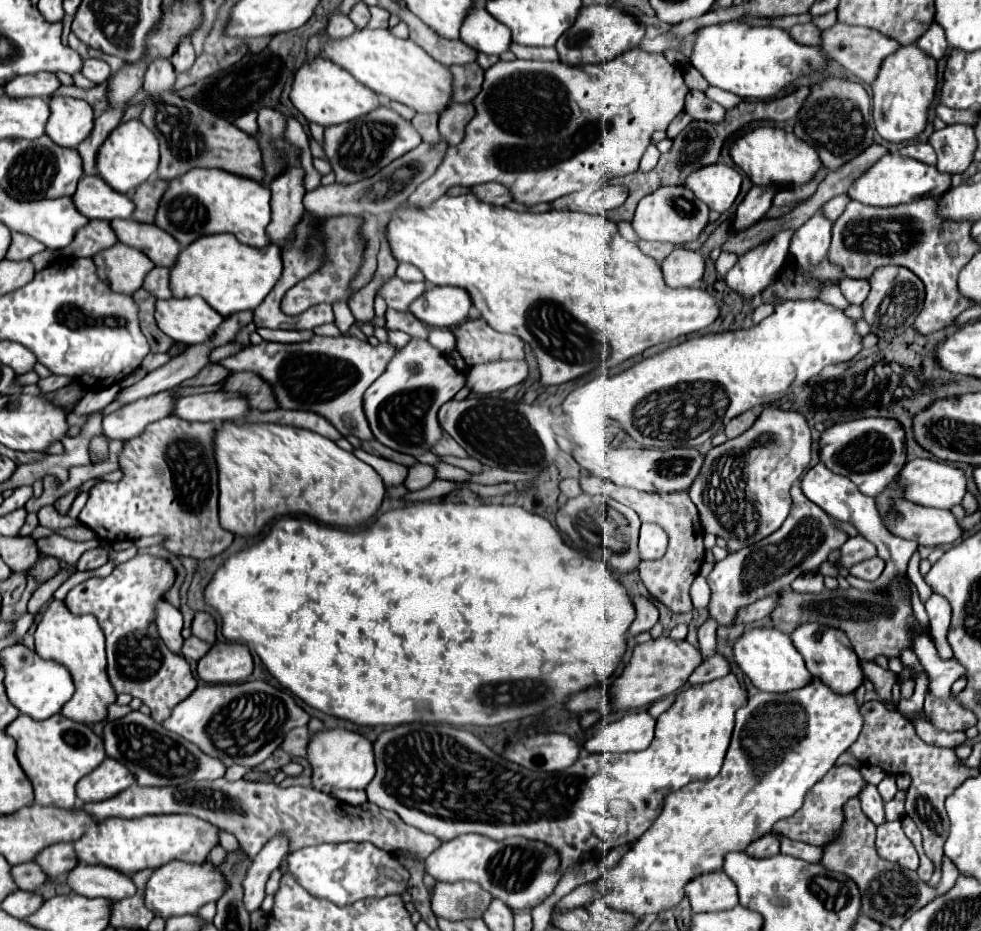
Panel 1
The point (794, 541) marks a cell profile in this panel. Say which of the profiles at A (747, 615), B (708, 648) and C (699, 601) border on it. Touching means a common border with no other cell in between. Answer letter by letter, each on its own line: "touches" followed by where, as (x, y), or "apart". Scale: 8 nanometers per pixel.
A: touches (753, 602)
B: touches (714, 619)
C: touches (710, 592)

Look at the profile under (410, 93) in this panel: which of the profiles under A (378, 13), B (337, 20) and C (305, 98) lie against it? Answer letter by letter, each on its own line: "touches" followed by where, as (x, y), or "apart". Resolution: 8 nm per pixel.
A: touches (377, 28)
B: touches (342, 37)
C: touches (353, 76)

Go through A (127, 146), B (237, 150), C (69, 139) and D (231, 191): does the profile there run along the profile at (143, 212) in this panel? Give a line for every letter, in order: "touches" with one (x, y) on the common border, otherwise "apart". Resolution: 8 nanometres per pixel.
A: touches (141, 184)
B: touches (162, 178)
C: apart
D: touches (159, 201)

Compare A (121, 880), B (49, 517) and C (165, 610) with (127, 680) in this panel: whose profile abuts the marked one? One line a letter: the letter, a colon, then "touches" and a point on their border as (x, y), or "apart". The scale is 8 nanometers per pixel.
A: apart
B: apart
C: touches (159, 633)

